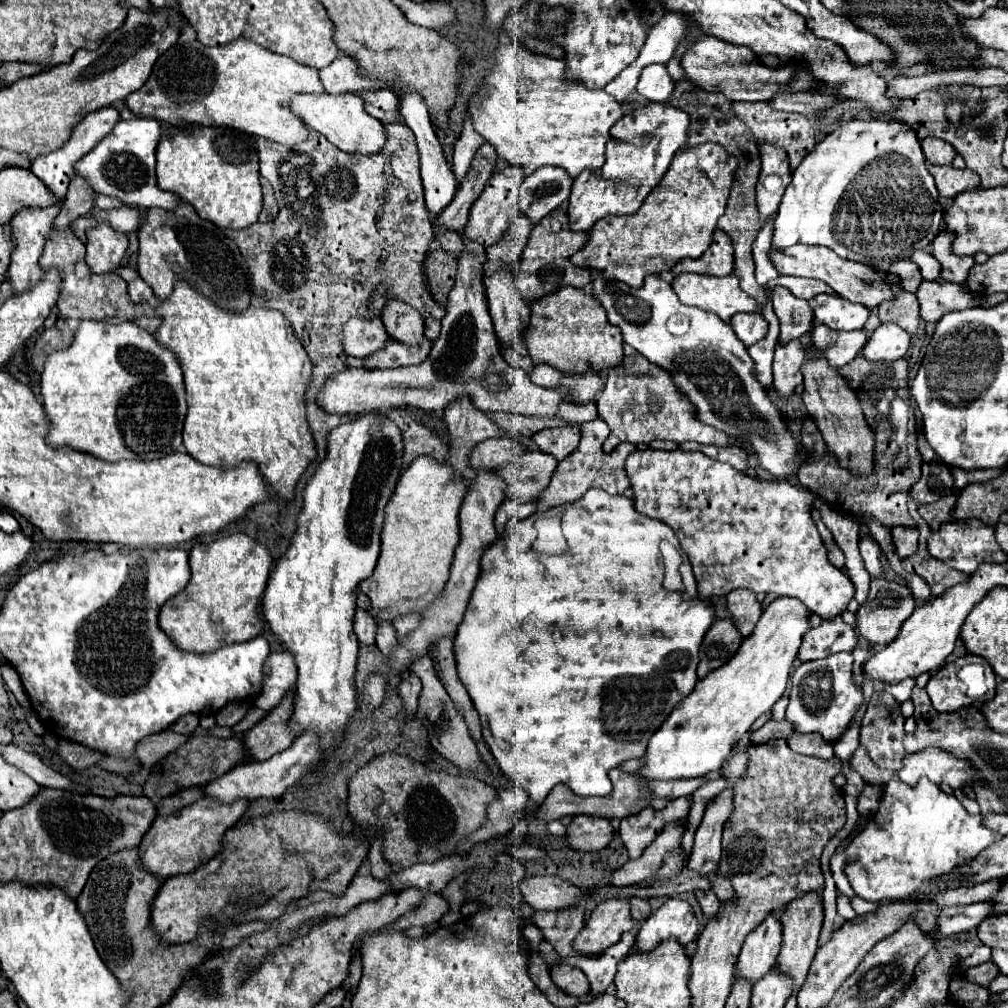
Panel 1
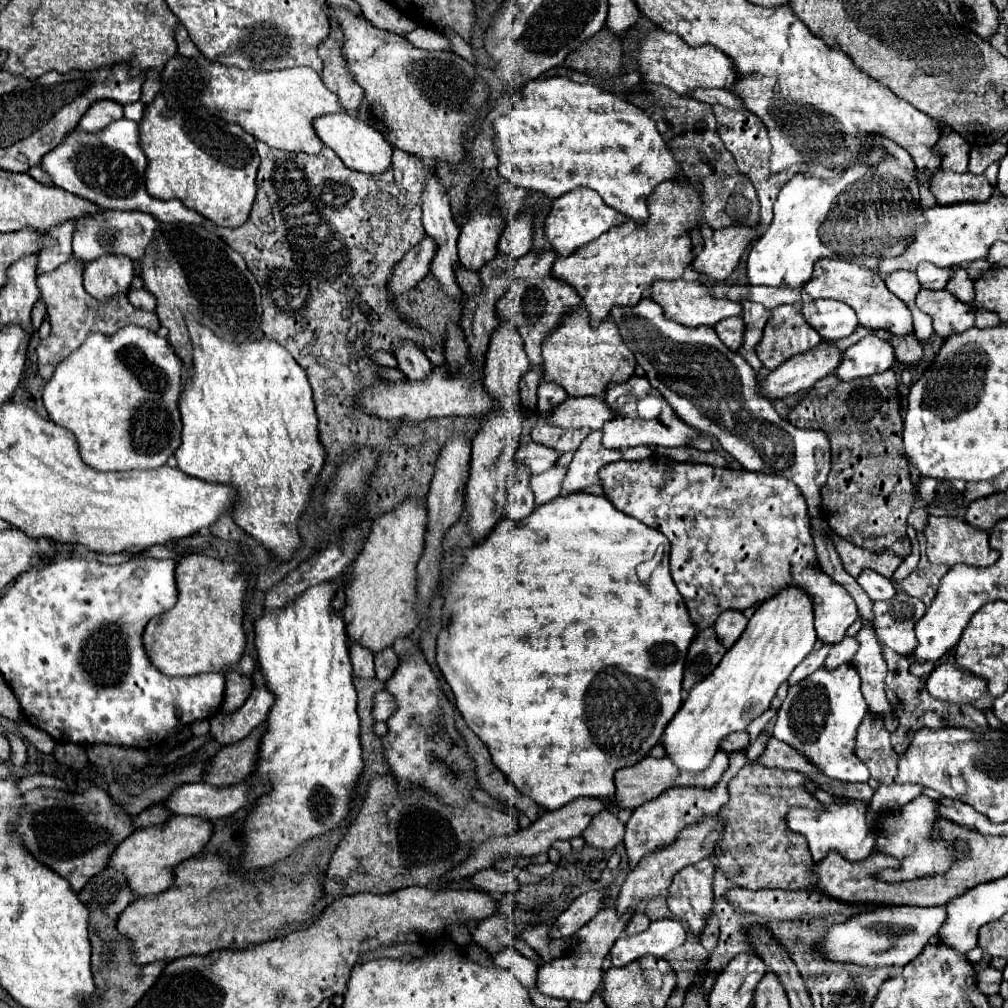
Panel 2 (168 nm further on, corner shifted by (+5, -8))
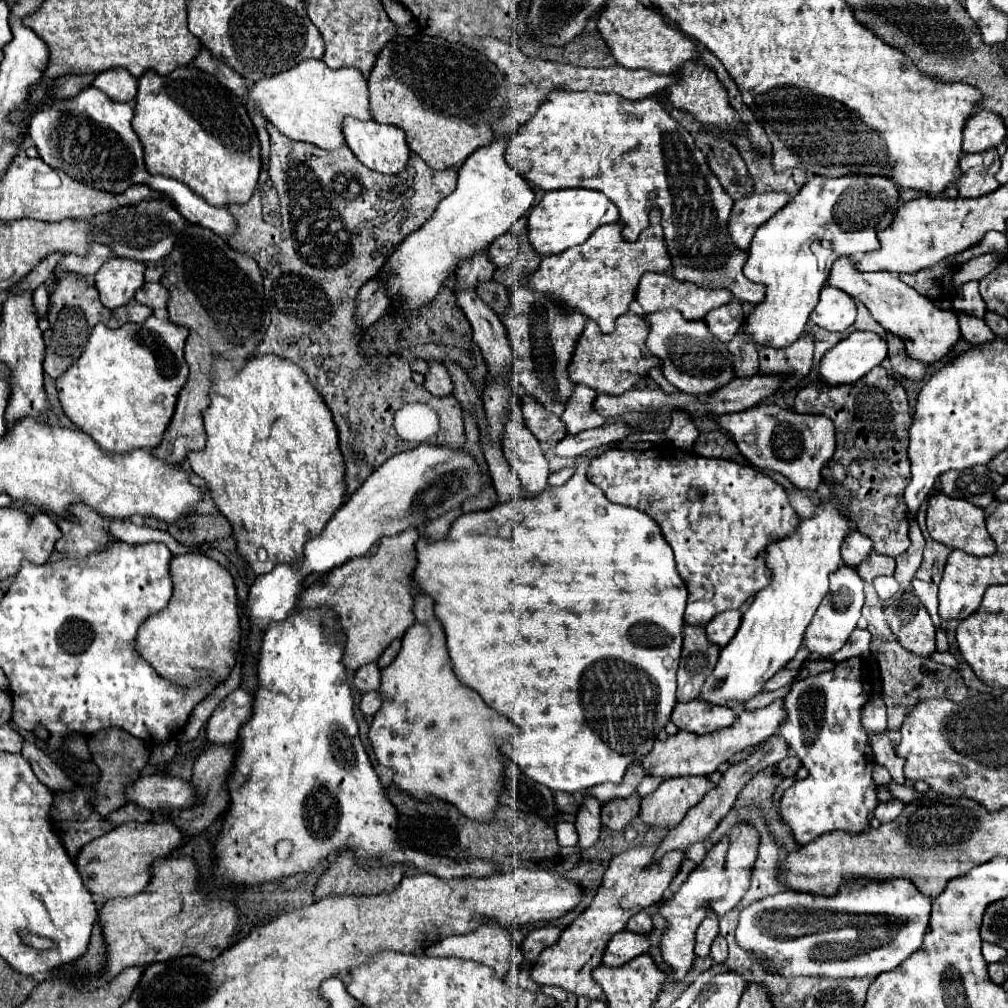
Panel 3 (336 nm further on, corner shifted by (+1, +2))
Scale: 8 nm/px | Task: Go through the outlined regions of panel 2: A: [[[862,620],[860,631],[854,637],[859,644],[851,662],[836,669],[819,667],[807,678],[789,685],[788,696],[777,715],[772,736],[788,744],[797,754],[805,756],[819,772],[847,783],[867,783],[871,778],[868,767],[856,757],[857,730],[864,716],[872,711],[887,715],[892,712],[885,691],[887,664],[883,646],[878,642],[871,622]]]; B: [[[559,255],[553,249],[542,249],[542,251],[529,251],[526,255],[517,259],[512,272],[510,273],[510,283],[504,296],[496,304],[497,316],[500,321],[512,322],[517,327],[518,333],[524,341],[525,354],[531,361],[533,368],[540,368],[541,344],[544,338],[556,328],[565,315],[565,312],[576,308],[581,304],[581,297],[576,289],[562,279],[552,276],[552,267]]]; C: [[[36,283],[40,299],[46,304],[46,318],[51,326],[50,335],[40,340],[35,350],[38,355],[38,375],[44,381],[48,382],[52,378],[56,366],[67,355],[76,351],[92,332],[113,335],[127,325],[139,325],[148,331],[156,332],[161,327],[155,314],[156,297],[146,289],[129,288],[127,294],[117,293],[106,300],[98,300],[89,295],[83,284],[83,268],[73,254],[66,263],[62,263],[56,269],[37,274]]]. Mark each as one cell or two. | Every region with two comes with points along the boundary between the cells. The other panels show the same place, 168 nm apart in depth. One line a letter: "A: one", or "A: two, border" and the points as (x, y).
A: two, border (851, 662), (859, 677), (860, 691), (869, 710)
B: one
C: two, border (127, 294), (127, 299), (133, 306), (154, 312)

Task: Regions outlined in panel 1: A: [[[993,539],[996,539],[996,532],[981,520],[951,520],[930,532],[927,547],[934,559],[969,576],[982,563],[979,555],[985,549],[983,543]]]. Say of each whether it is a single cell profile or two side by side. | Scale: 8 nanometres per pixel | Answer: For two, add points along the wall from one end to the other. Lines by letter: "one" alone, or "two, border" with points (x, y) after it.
A: one

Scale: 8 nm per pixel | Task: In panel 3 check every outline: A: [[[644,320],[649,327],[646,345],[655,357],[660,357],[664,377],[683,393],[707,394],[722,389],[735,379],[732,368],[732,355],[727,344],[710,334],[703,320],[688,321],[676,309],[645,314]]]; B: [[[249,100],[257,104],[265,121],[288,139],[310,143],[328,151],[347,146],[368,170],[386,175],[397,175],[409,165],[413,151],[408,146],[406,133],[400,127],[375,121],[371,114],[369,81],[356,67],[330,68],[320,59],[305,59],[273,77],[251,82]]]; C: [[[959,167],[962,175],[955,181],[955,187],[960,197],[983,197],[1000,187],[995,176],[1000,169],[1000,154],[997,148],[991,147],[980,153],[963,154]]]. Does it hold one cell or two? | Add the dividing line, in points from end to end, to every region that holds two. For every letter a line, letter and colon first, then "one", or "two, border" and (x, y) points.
A: one
B: two, border (373, 119), (363, 120), (348, 116), (342, 123), (342, 133), (346, 145)
C: one

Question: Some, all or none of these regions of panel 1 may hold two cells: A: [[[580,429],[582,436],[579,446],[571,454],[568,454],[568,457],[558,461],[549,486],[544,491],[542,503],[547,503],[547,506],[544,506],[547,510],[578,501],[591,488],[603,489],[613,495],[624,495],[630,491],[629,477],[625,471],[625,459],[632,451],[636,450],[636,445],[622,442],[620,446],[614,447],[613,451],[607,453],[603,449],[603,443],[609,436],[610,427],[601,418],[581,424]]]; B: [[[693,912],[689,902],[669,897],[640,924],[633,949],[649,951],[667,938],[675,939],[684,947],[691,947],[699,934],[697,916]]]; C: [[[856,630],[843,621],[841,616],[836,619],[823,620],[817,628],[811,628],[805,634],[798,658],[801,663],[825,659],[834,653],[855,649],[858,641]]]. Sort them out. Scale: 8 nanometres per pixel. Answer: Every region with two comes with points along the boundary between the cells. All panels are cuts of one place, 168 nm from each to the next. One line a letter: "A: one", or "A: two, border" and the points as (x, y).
A: one
B: one
C: one

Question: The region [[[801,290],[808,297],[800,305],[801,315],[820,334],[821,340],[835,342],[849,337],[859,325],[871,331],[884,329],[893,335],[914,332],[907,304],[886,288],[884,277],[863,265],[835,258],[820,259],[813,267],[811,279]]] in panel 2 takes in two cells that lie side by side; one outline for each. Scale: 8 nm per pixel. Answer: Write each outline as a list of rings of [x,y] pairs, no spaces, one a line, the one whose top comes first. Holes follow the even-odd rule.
[[[824,258],[816,262],[811,279],[801,290],[808,299],[832,299],[852,307],[859,325],[871,331],[884,329],[893,335],[908,335],[914,332],[913,318],[907,304],[891,293],[884,284],[884,277],[842,259]]]
[[[804,299],[801,315],[820,334],[821,340],[835,342],[849,337],[859,327],[852,307],[832,299]]]

